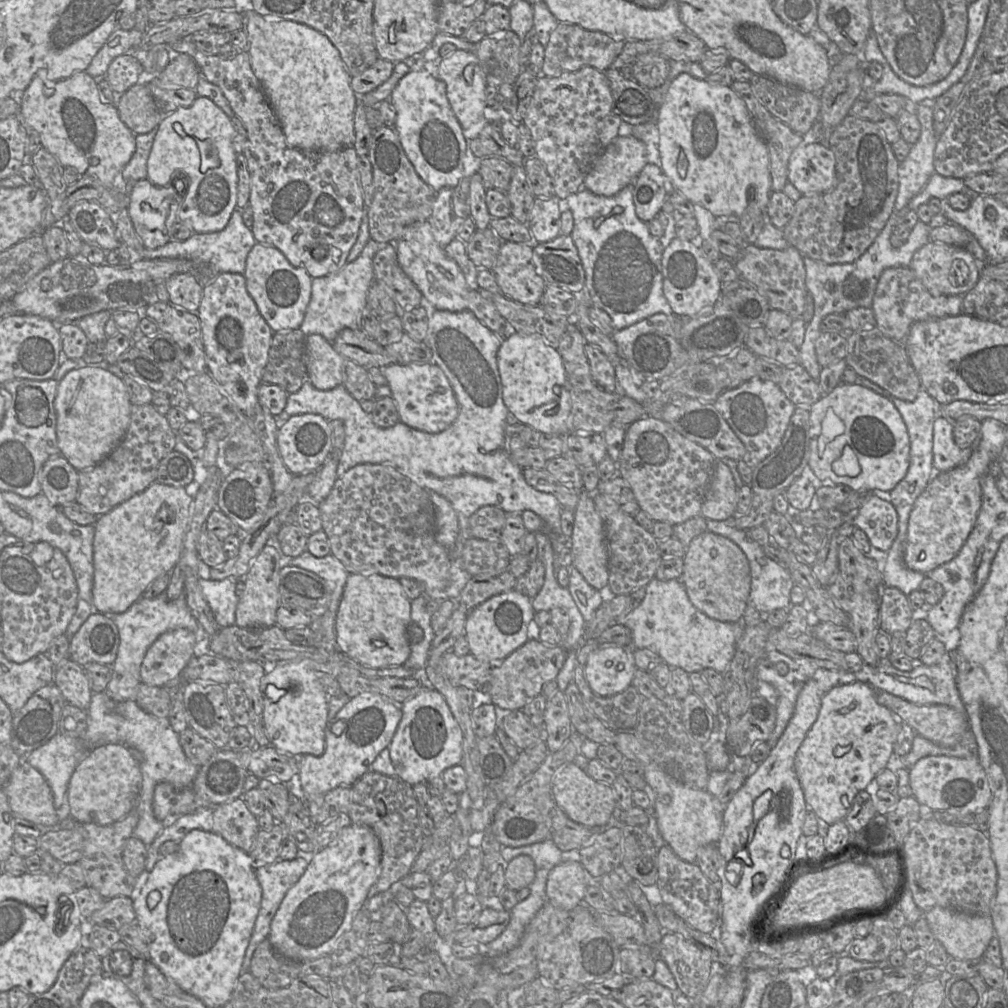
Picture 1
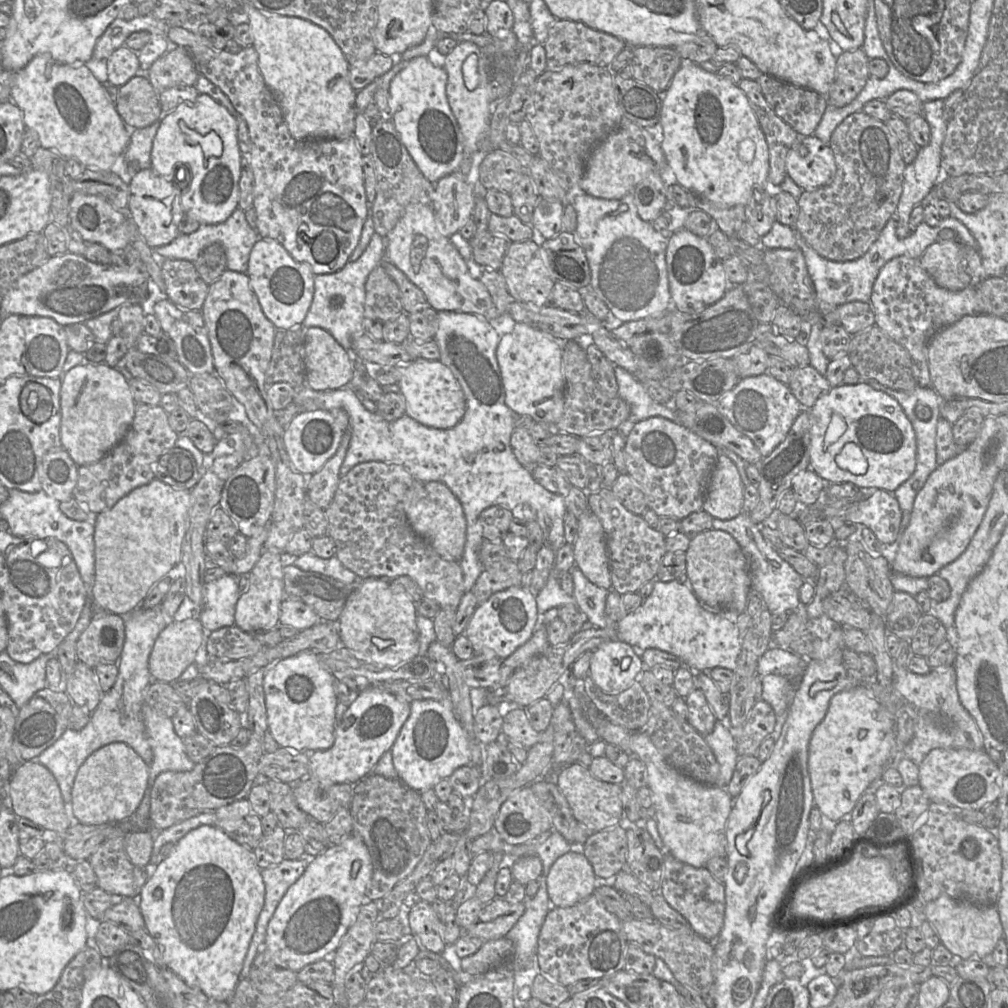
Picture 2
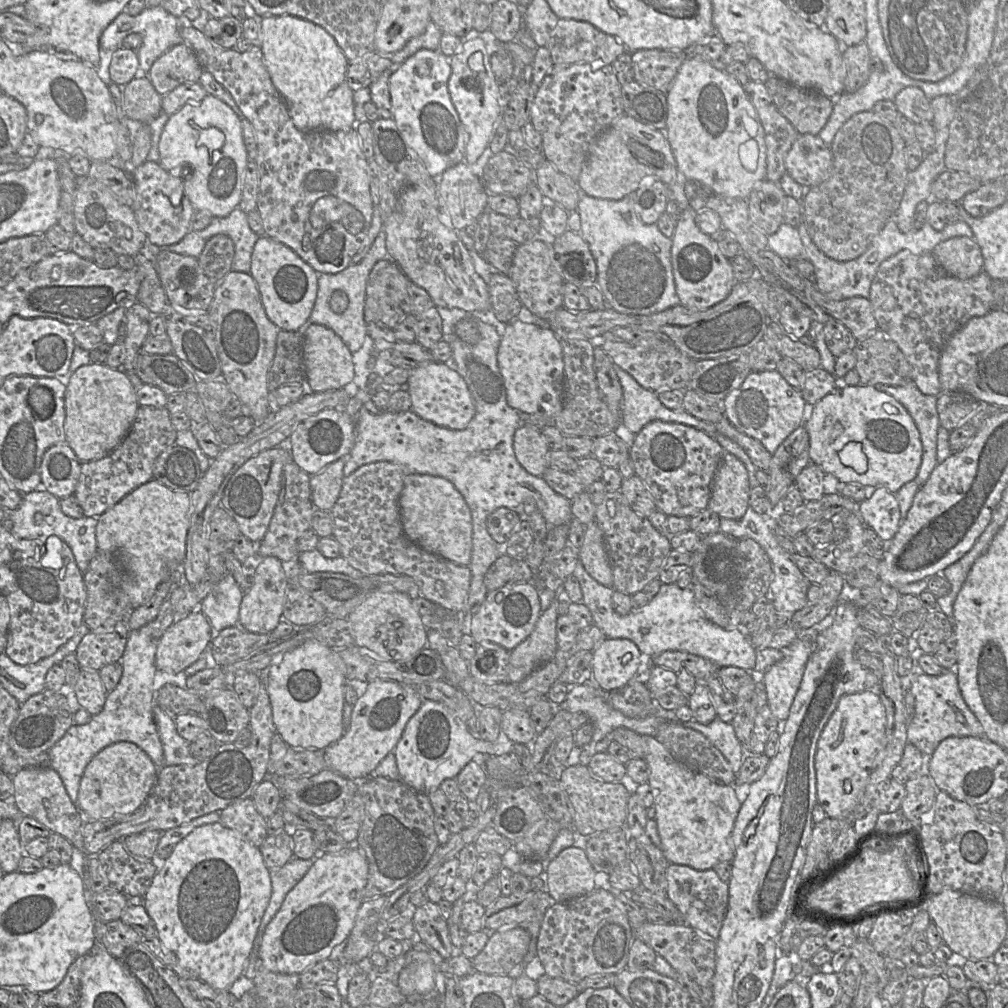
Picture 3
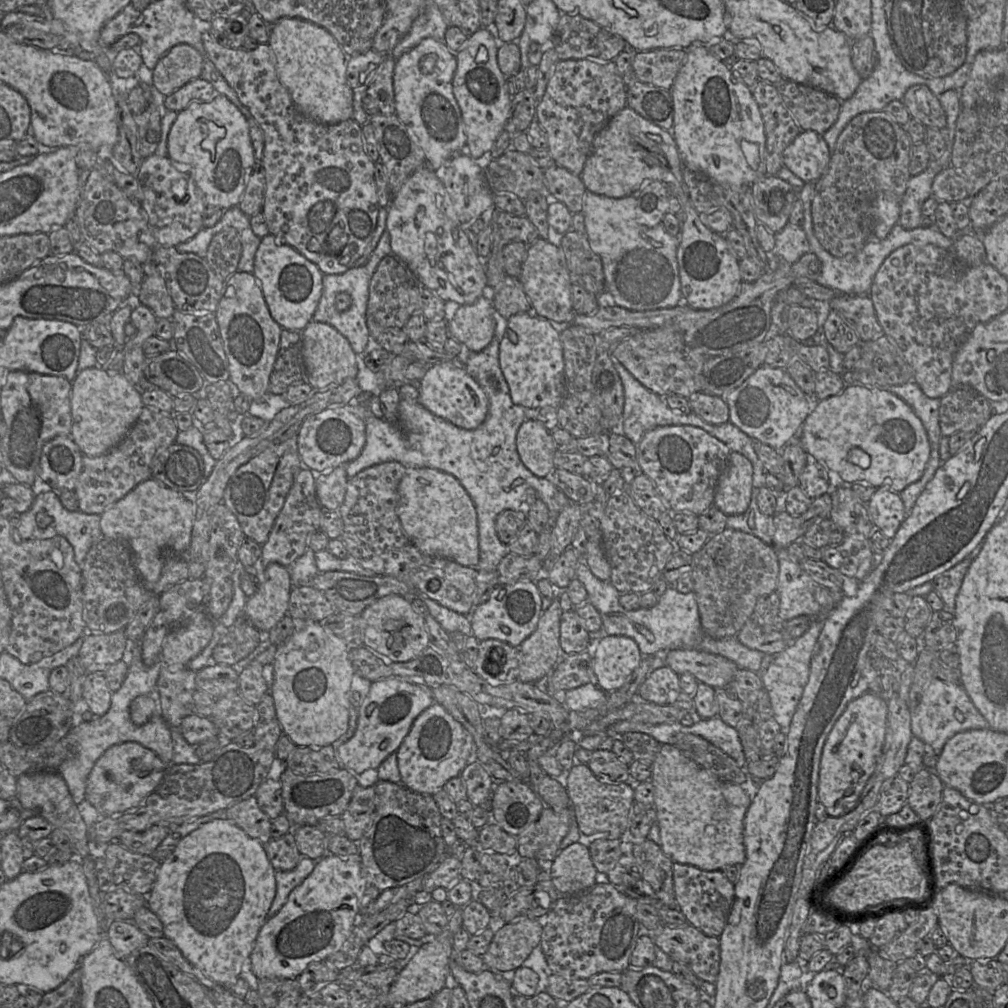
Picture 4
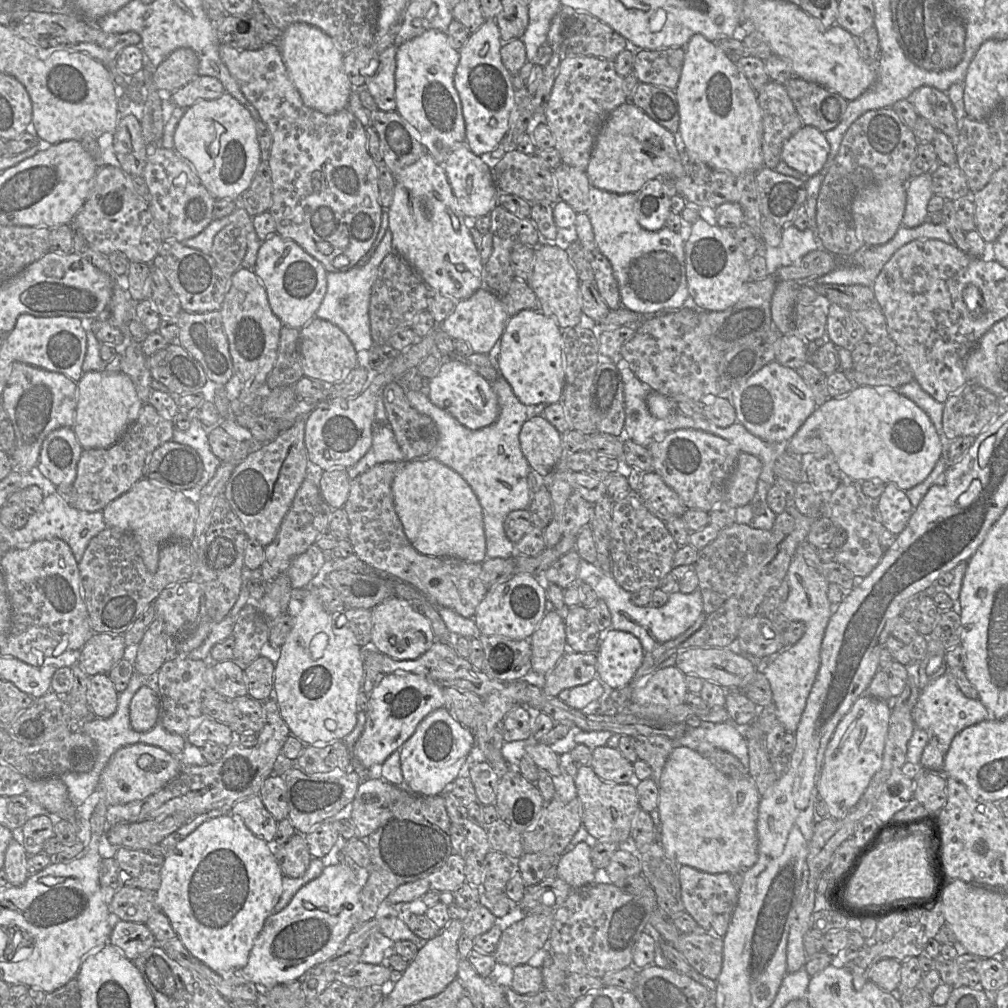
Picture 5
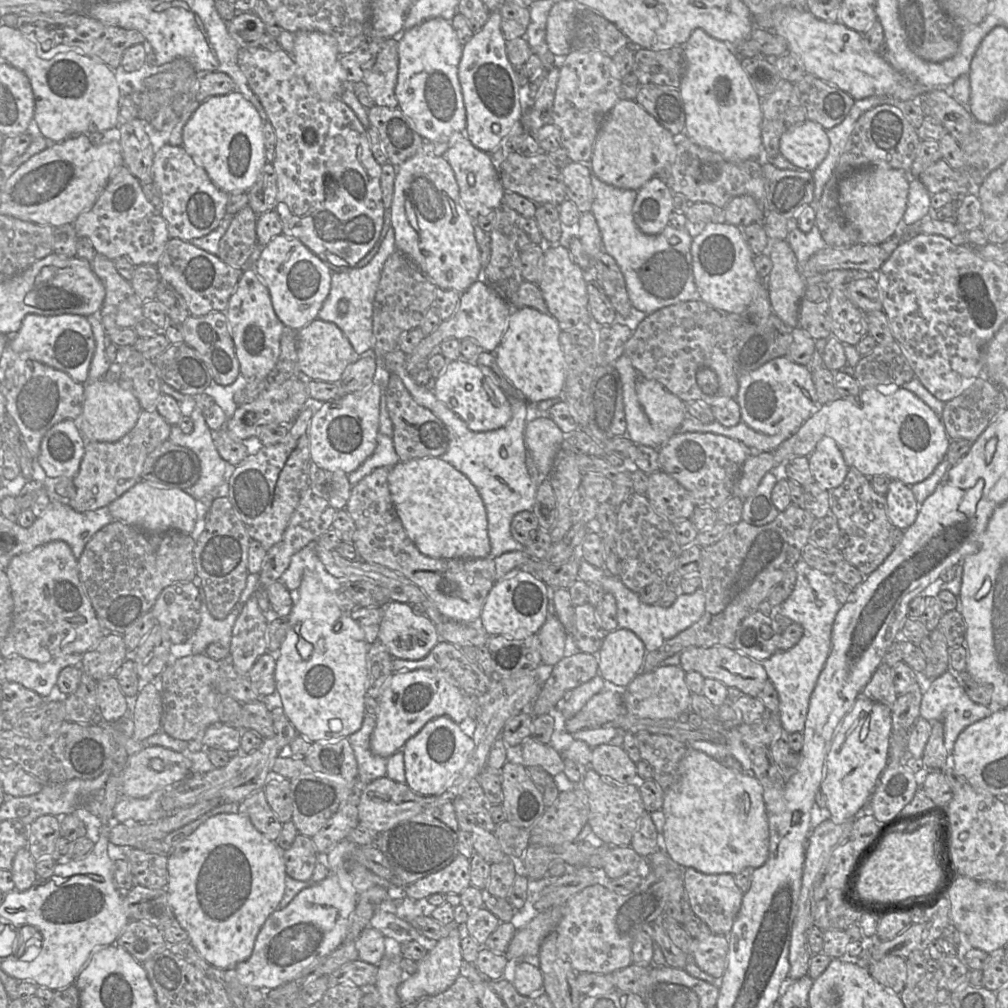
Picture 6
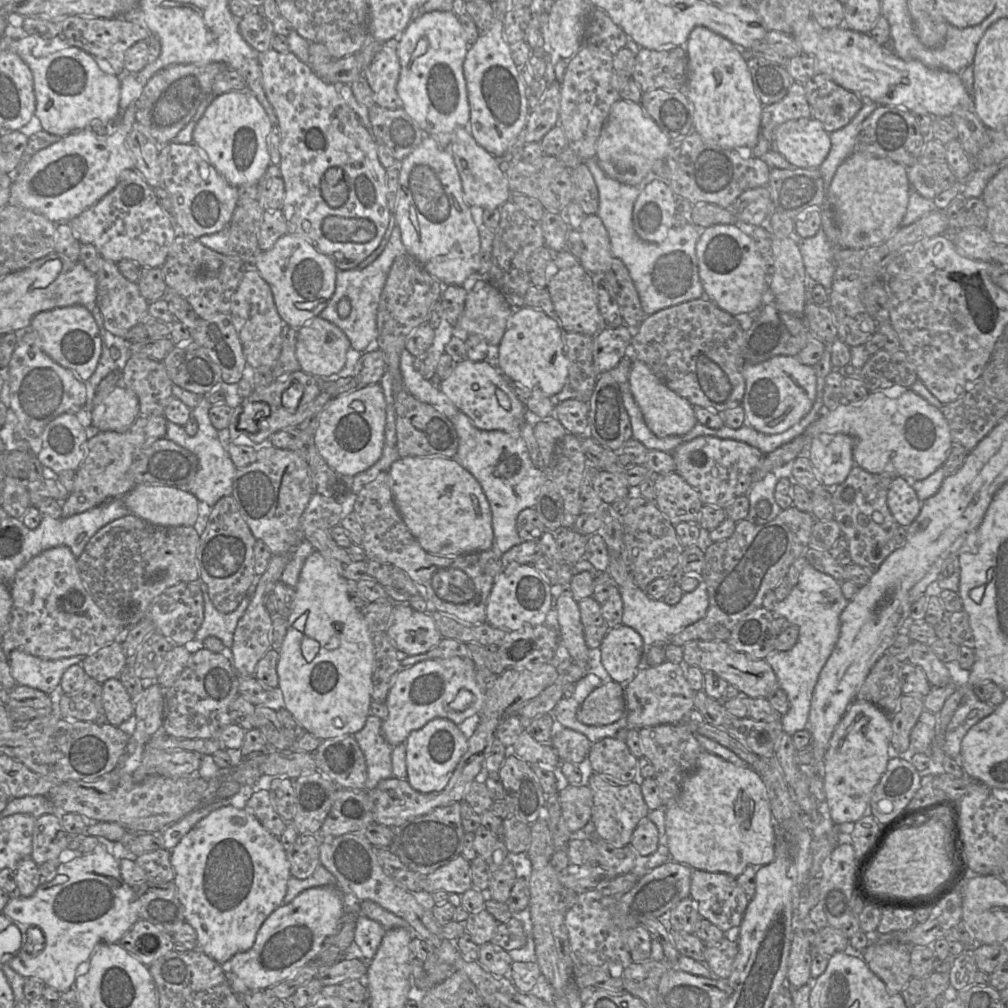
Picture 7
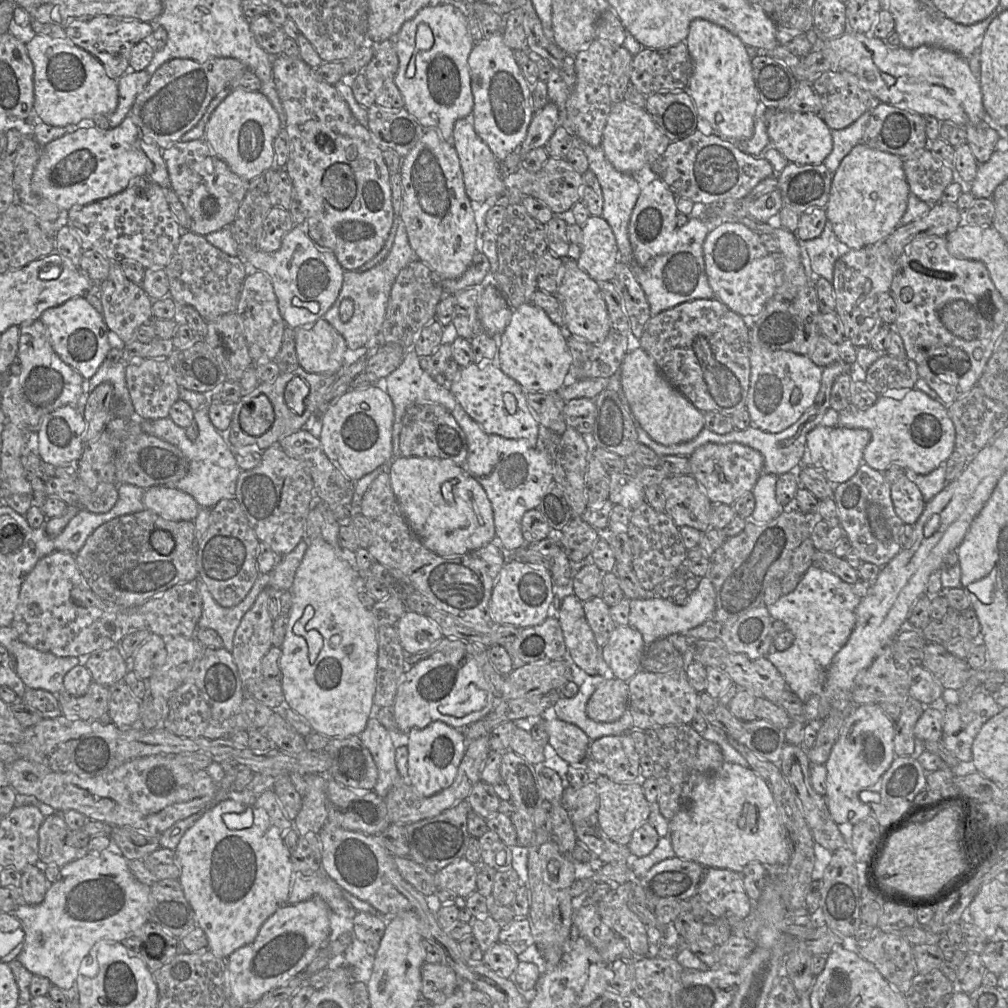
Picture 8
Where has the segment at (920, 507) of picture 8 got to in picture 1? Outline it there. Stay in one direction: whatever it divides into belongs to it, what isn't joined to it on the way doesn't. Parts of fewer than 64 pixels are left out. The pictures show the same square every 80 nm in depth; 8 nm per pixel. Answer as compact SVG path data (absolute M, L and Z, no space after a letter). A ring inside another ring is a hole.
M873 495L860 508L853 519L857 528L862 529L871 544L888 552L898 534L898 514L893 504L877 495Z

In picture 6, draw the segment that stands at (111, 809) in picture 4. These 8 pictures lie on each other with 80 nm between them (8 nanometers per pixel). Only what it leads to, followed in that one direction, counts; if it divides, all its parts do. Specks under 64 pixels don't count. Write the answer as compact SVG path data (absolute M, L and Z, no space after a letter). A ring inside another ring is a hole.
M149 746L129 756L122 773L122 794L143 798L156 790L180 783L191 773L191 762L185 754L162 746Z

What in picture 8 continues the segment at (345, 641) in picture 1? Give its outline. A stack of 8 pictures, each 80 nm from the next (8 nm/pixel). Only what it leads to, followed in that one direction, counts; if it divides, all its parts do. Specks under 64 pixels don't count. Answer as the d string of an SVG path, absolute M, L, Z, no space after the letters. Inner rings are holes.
M407 609L395 624L401 646L407 655L430 649L442 638L438 624L425 614Z

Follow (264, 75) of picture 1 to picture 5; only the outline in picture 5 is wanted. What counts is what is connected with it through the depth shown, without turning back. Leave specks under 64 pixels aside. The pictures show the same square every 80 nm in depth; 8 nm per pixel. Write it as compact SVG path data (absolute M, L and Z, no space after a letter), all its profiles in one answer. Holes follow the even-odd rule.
M294 22L279 36L279 50L288 76L307 107L326 115L347 109L352 84L345 73L344 54L330 36L315 26Z

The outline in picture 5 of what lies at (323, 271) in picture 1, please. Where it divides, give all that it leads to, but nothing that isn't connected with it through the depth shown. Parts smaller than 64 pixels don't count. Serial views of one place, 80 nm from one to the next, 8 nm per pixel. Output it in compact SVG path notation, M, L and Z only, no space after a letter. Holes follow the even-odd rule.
M269 43L259 50L238 50L220 44L219 55L272 135L268 160L272 178L272 204L268 211L275 220L276 233L295 241L318 260L327 272L345 272L355 267L375 241L382 218L378 167L368 153L365 128L348 109L326 115L307 107L288 76L276 44Z

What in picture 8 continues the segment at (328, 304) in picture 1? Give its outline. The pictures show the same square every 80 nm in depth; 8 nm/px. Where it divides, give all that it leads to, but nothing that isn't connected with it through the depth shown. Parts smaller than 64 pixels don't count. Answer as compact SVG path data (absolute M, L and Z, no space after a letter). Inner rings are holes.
M400 217L395 239L387 257L378 265L364 271L345 271L340 293L332 307L324 314L328 321L345 339L348 349L357 350L367 347L369 352L374 352L383 343L380 339L380 330L383 325L390 291L399 272L410 262L418 259L410 246L405 224ZM345 298L350 298L354 303L354 313L351 319L343 322L340 319L340 305Z

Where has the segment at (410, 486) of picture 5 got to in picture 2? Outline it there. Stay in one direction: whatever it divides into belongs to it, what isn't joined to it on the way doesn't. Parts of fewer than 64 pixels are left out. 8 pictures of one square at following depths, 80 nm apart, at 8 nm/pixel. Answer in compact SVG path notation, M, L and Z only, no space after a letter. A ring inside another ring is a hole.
M414 480L404 498L404 511L412 531L438 555L451 562L461 560L466 542L466 519L460 501L444 483Z

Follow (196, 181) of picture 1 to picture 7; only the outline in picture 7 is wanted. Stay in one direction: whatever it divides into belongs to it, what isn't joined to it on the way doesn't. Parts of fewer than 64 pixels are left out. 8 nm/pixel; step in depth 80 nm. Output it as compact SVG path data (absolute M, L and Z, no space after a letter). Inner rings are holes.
M246 88L214 98L193 130L192 143L206 152L209 162L233 186L257 184L271 164L268 152L271 129L265 110Z

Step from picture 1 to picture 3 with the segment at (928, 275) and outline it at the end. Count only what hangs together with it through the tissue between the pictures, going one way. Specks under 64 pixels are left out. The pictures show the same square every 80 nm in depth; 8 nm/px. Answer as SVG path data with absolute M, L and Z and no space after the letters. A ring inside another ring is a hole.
M954 237L935 246L931 254L952 277L966 280L984 270L981 249L974 238Z

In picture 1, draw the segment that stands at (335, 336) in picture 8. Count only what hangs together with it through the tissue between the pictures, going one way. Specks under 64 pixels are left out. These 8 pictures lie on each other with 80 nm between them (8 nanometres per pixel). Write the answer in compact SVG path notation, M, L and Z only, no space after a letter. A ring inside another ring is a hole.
M310 334L305 340L307 379L318 390L330 390L342 385L342 366L345 358L337 353L332 343L319 334Z

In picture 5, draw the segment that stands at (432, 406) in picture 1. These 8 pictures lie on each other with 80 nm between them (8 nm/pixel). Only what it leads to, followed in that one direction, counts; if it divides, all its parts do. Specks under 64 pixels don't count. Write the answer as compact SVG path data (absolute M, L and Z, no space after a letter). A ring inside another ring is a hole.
M446 360L438 374L429 379L427 396L435 406L451 414L471 430L491 425L499 415L498 400L491 383L469 366L456 360Z

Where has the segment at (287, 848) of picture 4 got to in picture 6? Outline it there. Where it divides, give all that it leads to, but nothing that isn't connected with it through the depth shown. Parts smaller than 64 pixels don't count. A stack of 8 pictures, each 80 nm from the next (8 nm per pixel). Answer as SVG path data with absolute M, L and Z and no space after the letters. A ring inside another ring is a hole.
M299 833L291 847L283 851L287 875L298 881L309 880L322 856L312 838Z

